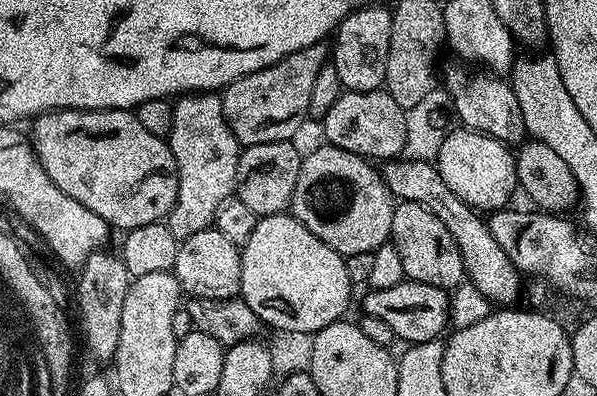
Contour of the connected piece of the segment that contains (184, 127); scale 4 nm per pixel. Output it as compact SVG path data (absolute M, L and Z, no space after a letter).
M189 92L172 105L167 142L178 170L178 196L166 223L177 242L213 227L216 215L236 190L242 145L224 118L220 96L215 92Z

